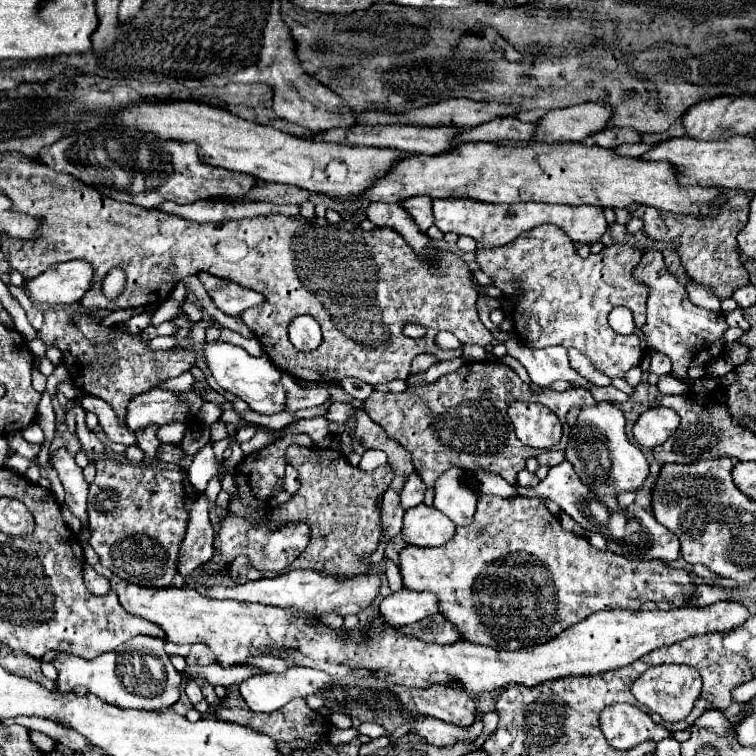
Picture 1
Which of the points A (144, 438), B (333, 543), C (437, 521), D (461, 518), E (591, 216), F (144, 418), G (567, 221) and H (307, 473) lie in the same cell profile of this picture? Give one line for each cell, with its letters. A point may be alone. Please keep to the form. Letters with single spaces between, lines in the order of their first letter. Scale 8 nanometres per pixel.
A
B H
C
D
E G
F

